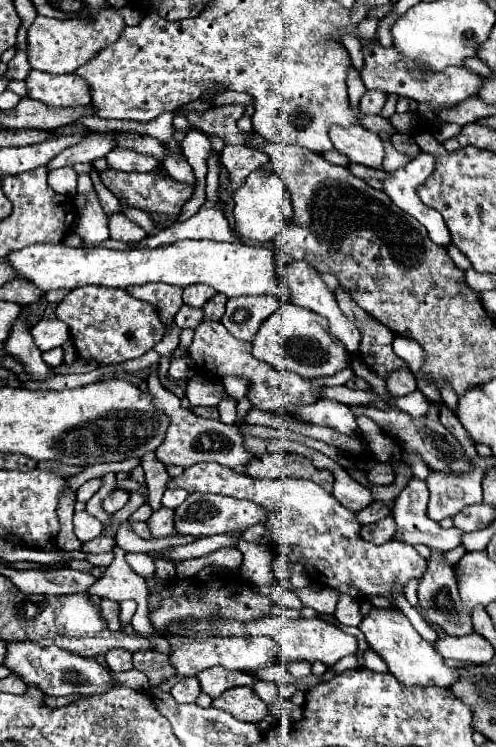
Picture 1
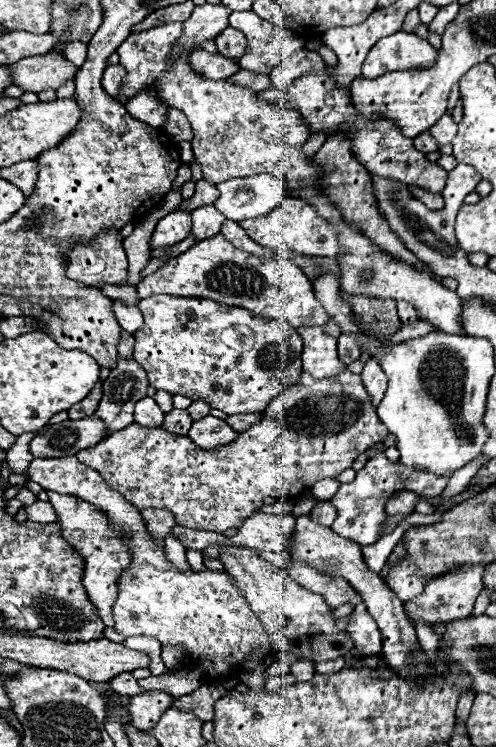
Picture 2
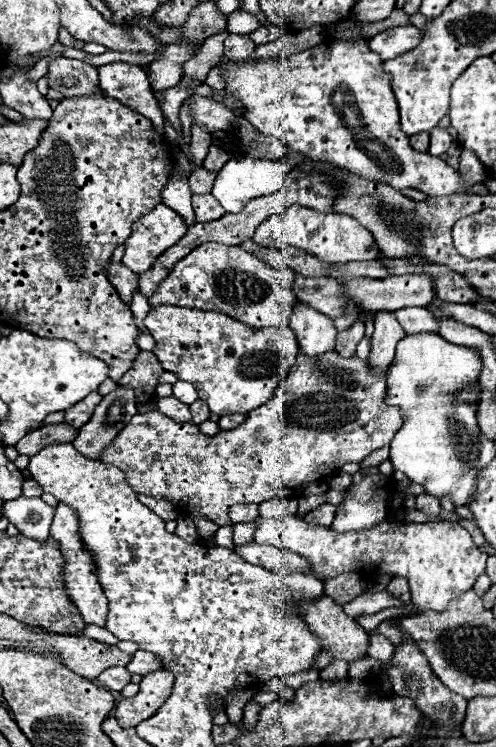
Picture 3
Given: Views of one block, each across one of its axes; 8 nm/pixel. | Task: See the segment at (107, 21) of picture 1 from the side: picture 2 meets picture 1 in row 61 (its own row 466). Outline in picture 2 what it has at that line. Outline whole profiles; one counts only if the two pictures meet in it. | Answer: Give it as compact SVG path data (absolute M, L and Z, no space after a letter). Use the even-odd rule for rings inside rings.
M76 456L66 458L34 458L26 470L28 478L44 490L70 494L98 506L110 526L124 532L132 562L118 578L118 598L112 606L114 628L122 636L152 636L162 646L186 648L186 656L194 668L200 668L210 680L224 680L250 660L252 652L274 650L270 634L262 628L248 600L236 588L232 576L204 568L202 572L188 568L180 572L168 558L164 546L148 532L138 508L134 508L120 492L108 488L108 482L90 466L84 466Z

